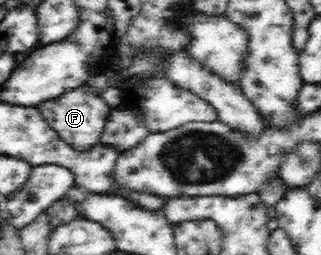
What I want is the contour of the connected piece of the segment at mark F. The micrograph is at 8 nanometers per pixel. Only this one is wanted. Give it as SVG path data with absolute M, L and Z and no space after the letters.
M82 84L78 88L68 89L67 92L60 94L56 100L42 101L38 108L48 126L56 130L58 136L78 152L88 152L92 150L93 145L101 144L99 134L102 132L102 120L106 120L106 102L98 98L100 95L96 93L96 88L93 88L93 85Z

